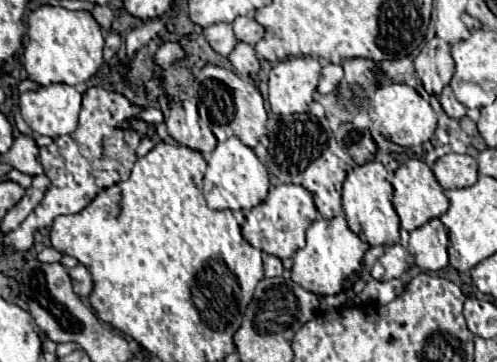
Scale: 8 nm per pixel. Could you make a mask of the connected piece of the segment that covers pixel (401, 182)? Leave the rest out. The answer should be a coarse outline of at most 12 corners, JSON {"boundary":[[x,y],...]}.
{"boundary":[[408,158],[392,178],[394,208],[412,232],[448,210],[428,164]]}

